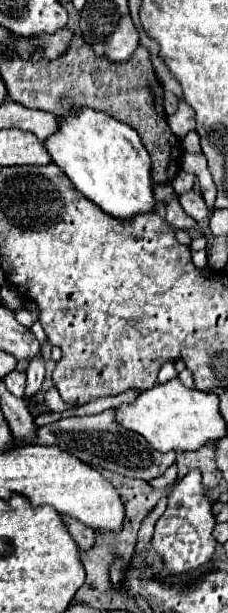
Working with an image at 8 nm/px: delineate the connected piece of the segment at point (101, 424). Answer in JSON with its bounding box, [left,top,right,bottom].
[34,410,176,480]

